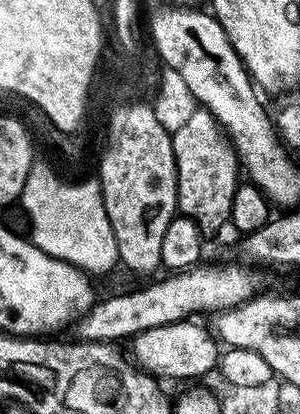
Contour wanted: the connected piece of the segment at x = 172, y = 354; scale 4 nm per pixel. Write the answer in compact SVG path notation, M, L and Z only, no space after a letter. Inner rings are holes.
M192 319L178 320L165 326L153 326L130 337L130 359L134 367L147 375L167 380L195 380L206 372L214 373L217 368L217 340L210 331L195 324ZM164 376L164 377L163 377Z

